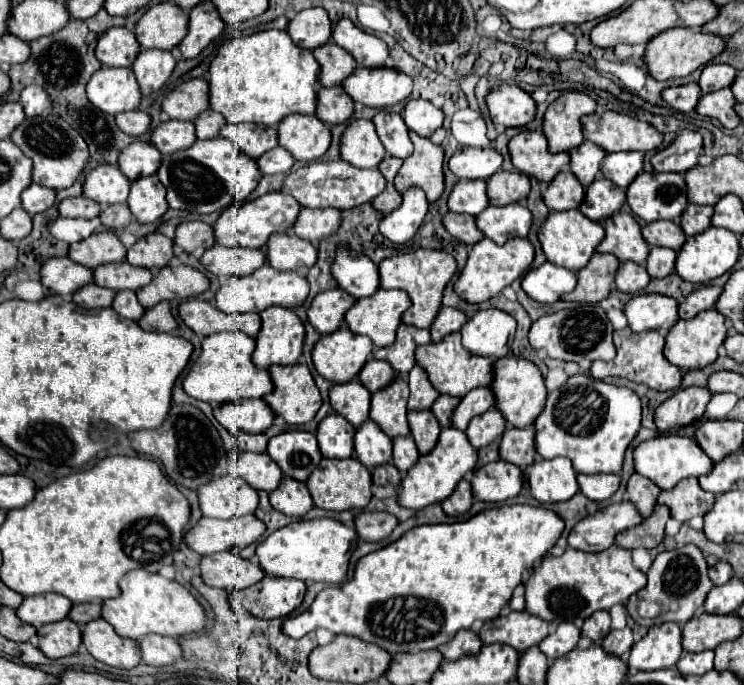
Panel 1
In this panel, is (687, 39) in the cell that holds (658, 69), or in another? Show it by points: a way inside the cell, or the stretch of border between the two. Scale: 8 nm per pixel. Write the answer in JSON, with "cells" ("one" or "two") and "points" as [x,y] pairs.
{"cells":"one","points":[[663,58],[682,52]]}

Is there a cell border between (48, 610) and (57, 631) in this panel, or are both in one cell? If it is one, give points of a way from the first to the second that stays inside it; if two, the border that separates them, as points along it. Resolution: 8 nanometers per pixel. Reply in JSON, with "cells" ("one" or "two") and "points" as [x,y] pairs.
{"cells":"two","points":[[37,629],[40,626],[43,626],[44,624],[59,622],[60,620],[64,620],[64,618],[67,617]]}

